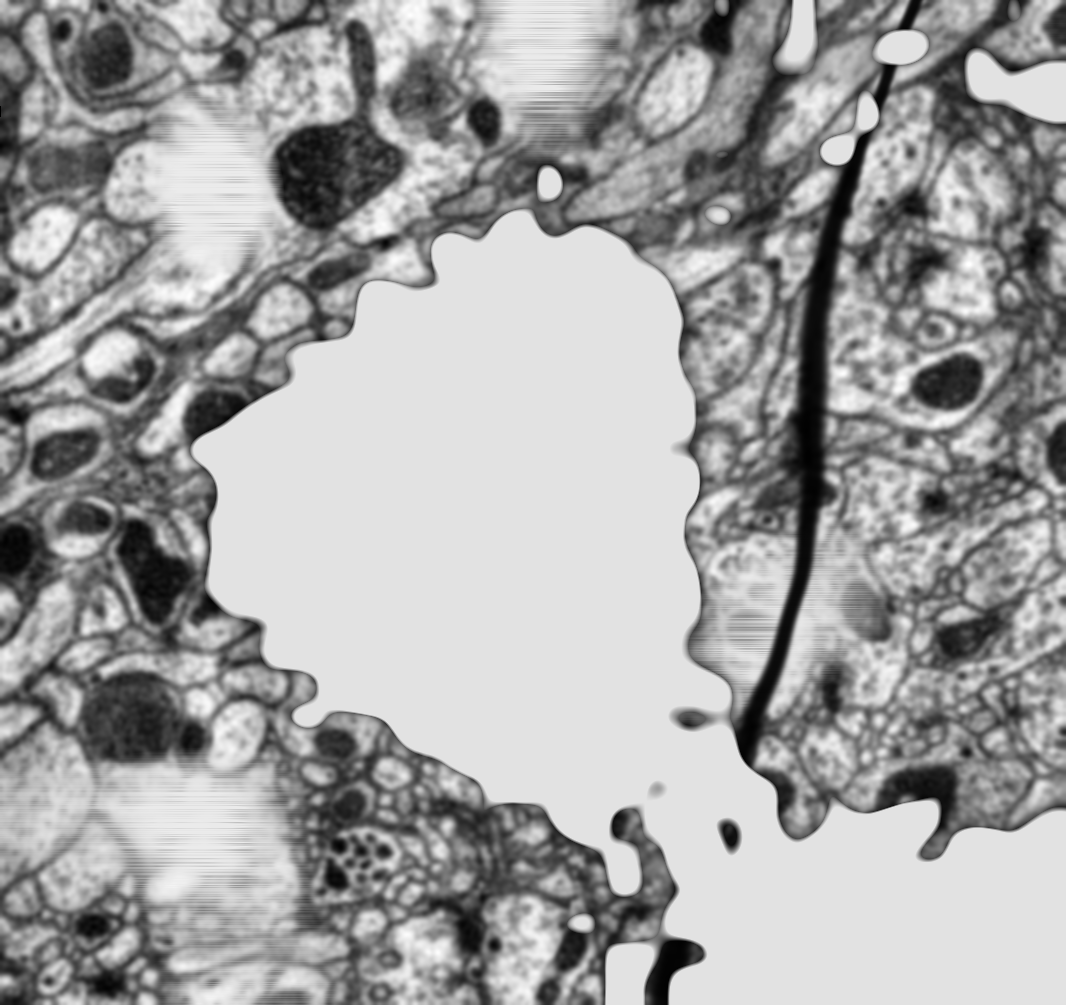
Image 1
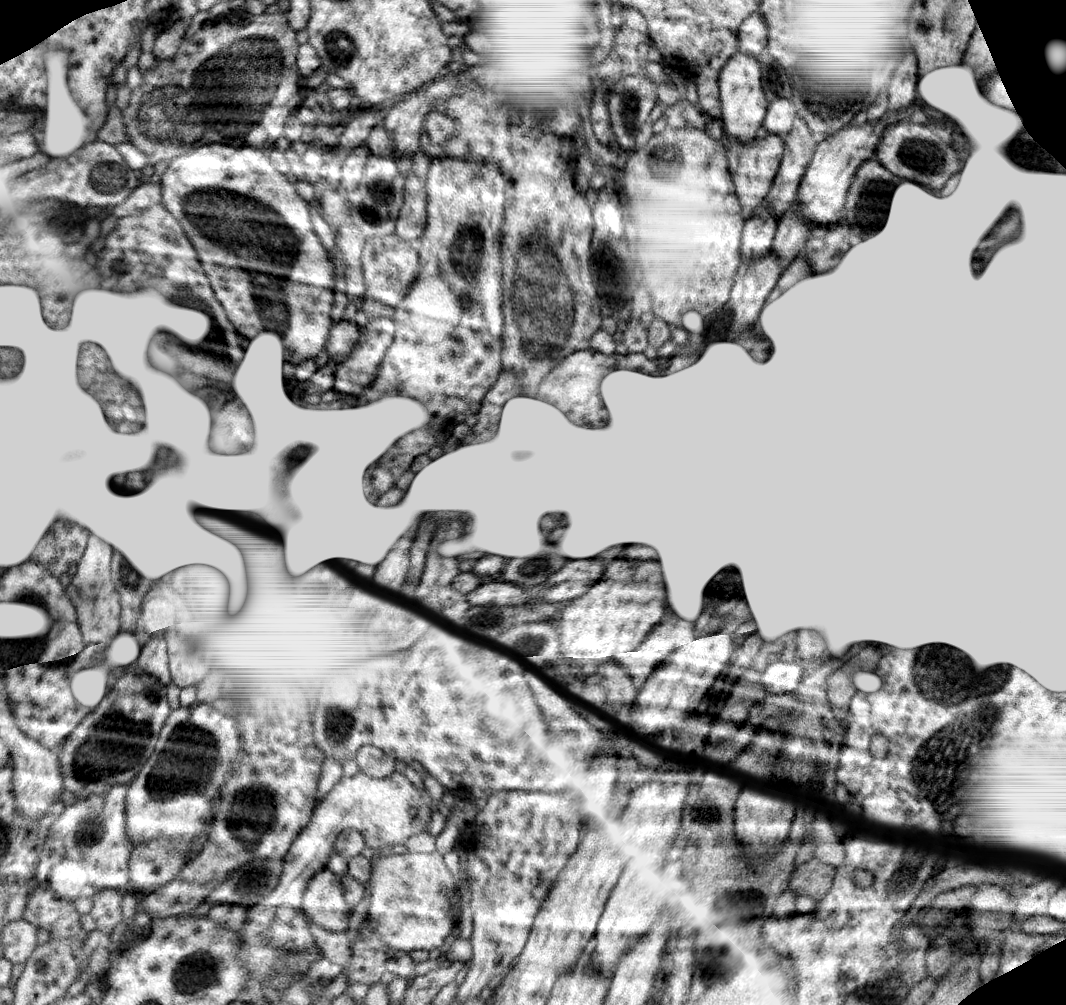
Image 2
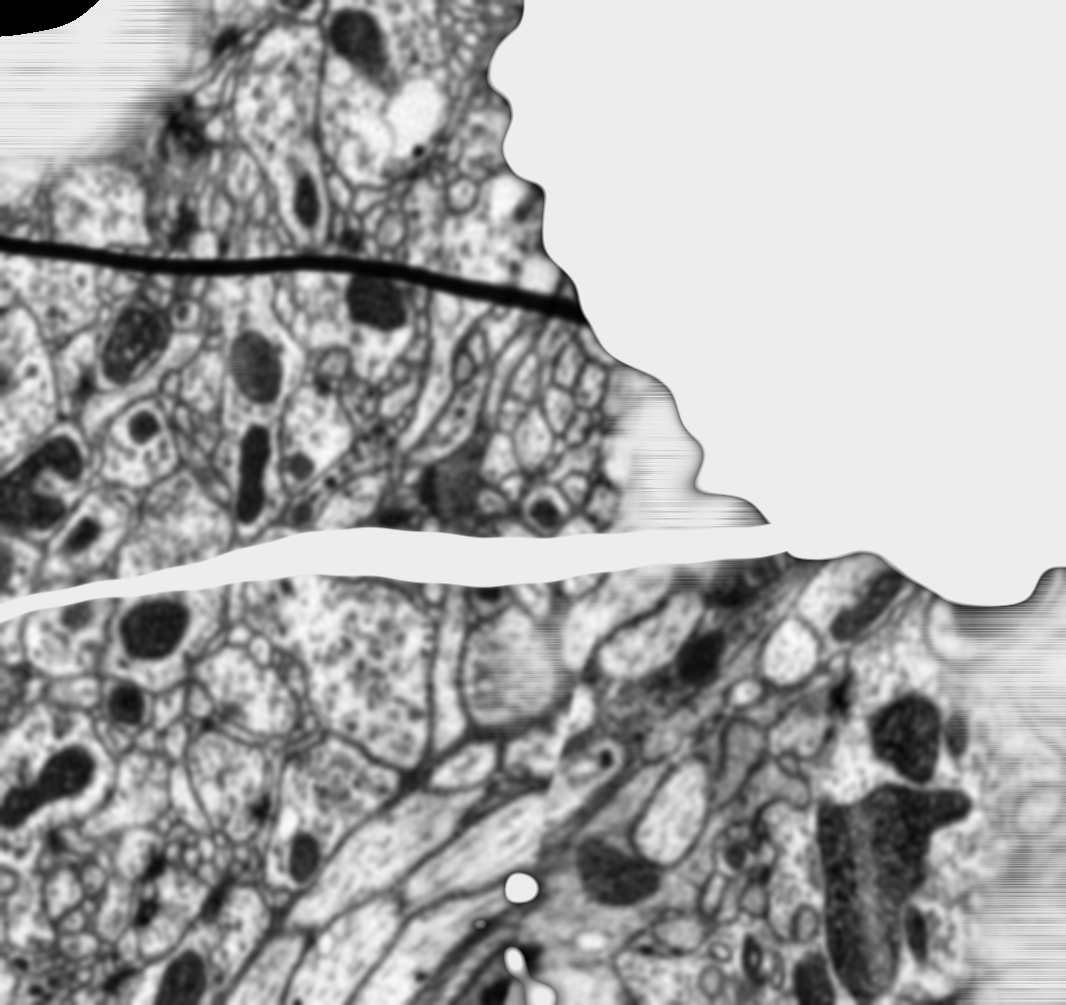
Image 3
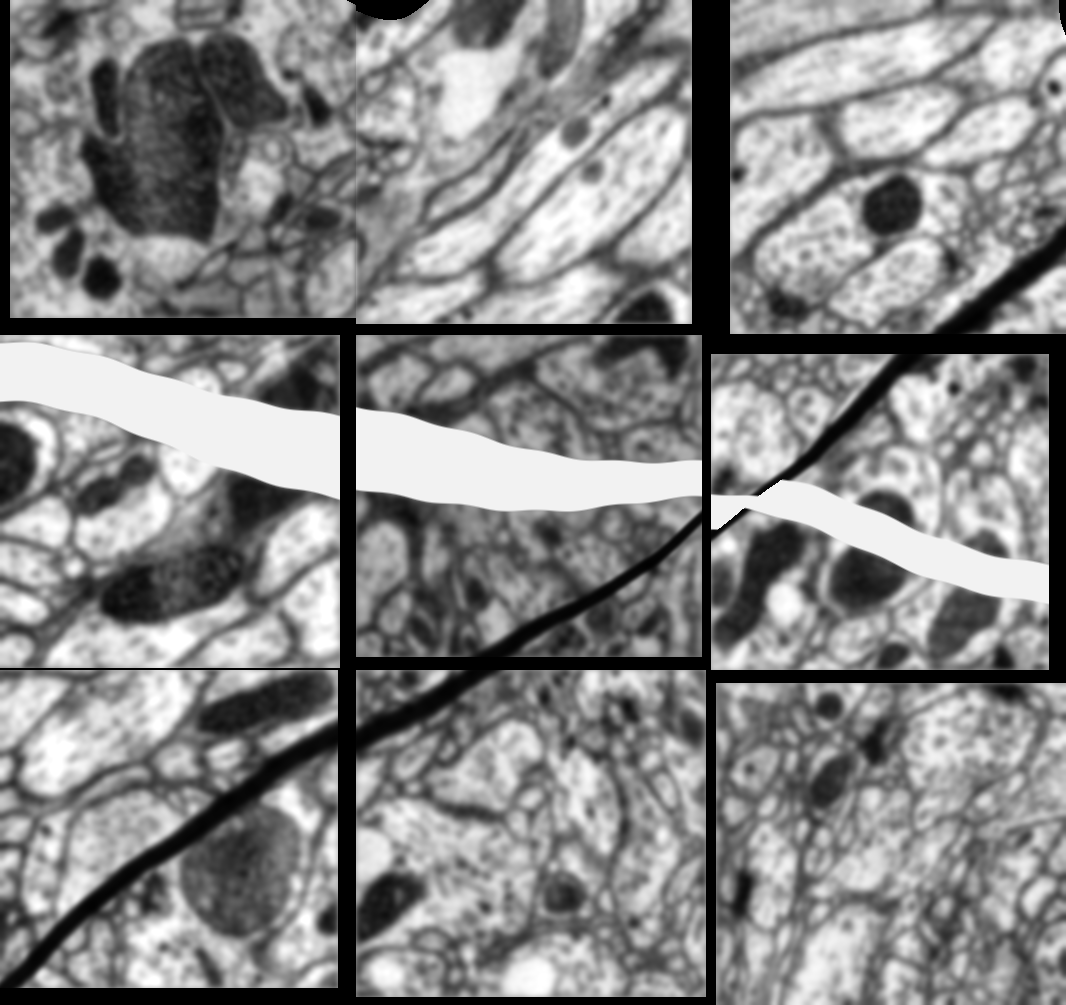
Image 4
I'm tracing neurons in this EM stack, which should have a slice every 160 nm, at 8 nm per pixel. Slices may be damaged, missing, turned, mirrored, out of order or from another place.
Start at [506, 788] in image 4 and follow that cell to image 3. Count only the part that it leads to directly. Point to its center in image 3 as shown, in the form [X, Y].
[389, 405]

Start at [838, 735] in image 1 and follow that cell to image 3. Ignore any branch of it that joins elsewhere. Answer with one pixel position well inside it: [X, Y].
[242, 178]

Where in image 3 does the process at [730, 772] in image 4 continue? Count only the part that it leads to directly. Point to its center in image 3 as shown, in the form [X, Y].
[201, 384]

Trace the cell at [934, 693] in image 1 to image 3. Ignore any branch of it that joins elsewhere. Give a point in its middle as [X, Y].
[72, 363]

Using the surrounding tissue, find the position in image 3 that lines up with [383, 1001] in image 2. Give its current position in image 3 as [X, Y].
[194, 873]

